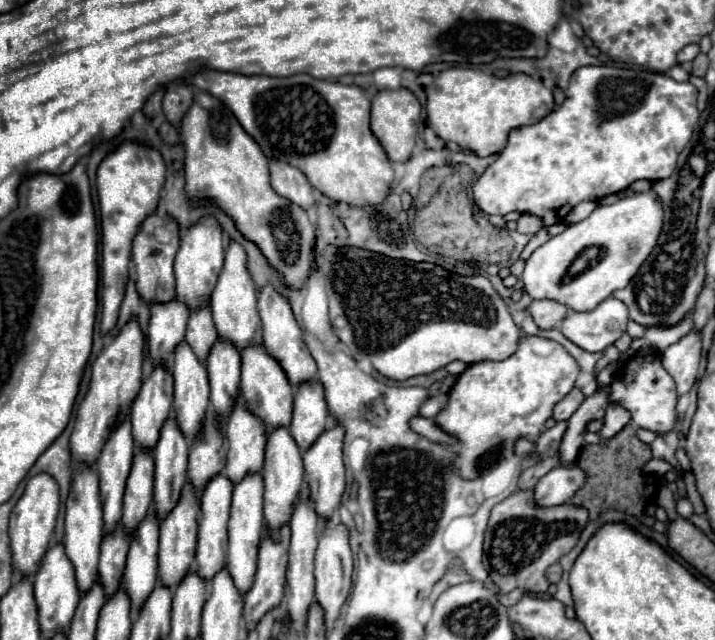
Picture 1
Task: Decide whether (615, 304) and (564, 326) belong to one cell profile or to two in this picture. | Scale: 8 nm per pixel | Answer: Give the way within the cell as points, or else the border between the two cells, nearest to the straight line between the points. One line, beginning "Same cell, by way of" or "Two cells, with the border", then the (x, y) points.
Same cell, by way of (565, 326)

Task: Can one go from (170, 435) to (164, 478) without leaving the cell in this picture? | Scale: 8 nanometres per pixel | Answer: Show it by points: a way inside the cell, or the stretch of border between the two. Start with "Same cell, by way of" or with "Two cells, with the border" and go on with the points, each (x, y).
Same cell, by way of (164, 457)

